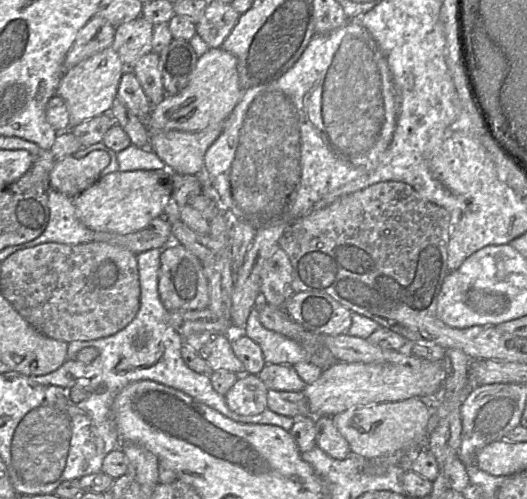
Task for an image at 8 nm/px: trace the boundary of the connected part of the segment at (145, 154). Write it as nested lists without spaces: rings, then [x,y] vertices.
[[[99,142],[81,148],[79,151],[73,154],[76,159],[81,159],[93,151],[105,151],[109,154],[110,163],[100,173],[100,178],[117,172],[117,171],[135,171],[135,170],[165,170],[167,169],[165,163],[157,156],[157,154],[149,147],[143,148],[130,144],[126,149],[115,153],[111,149],[107,148],[103,142]]]

